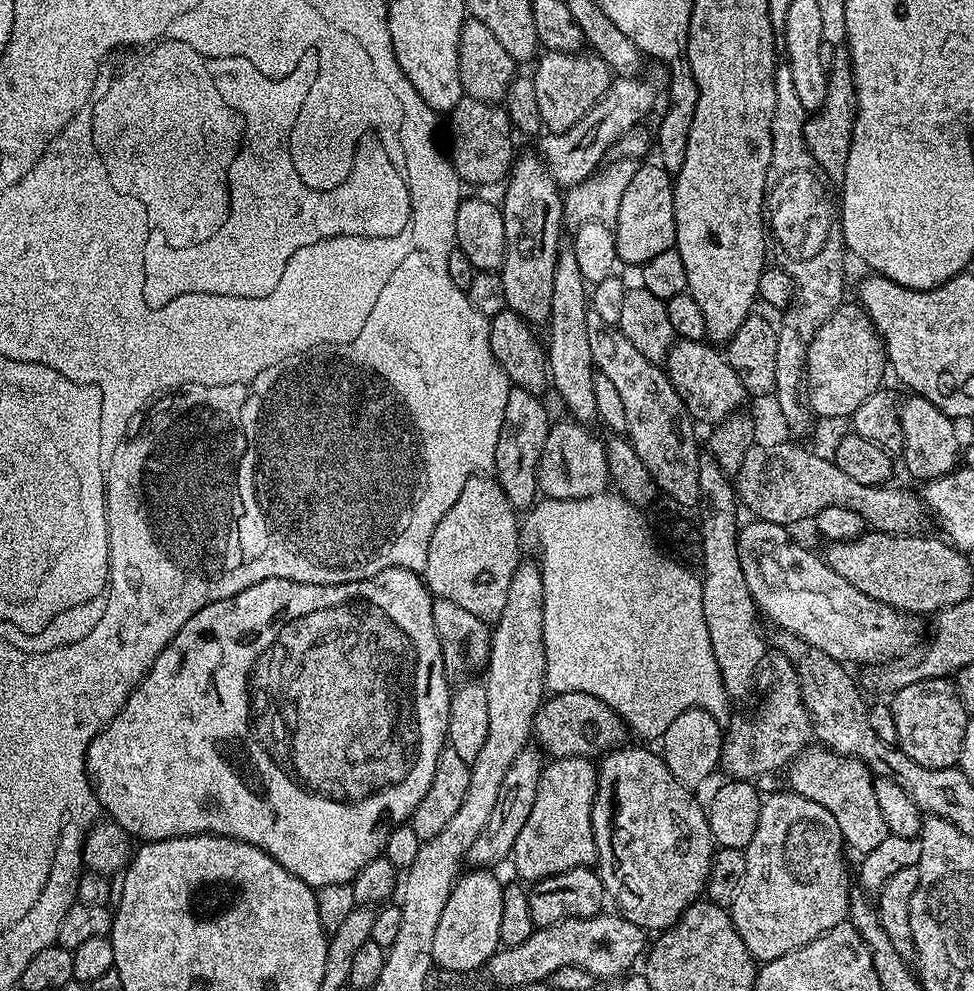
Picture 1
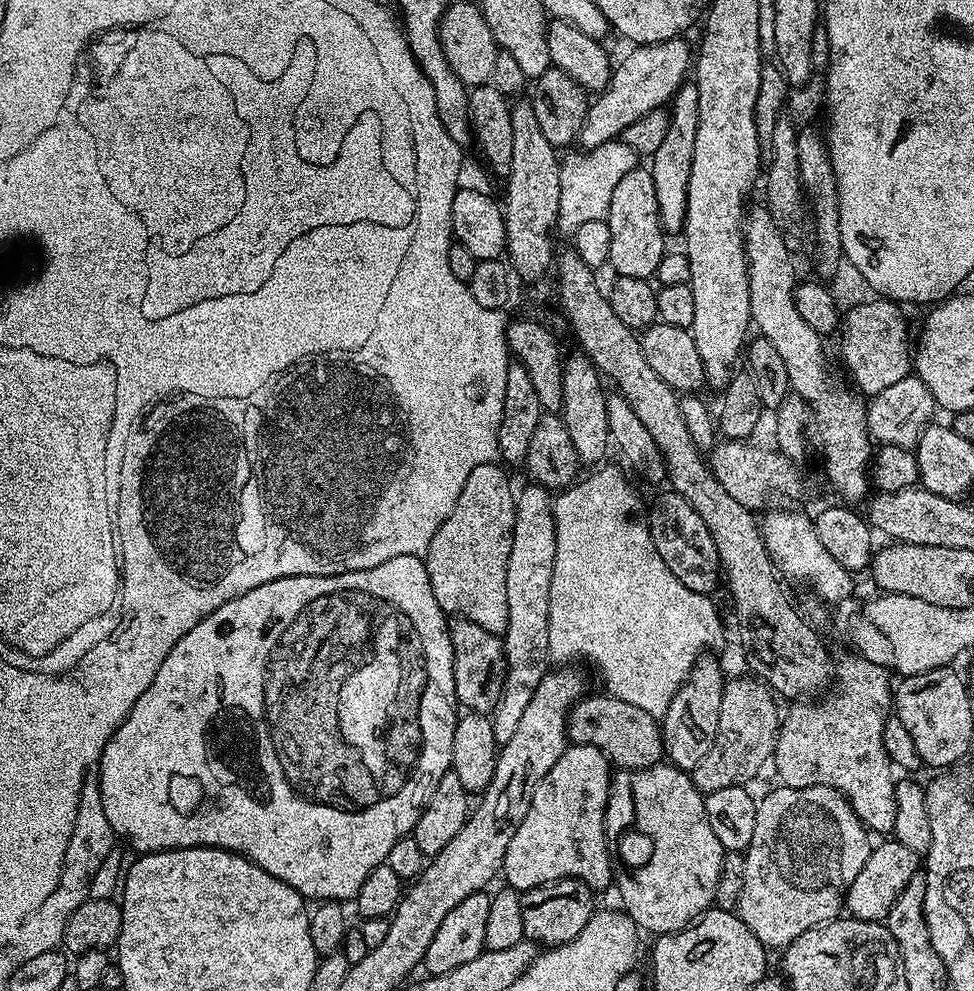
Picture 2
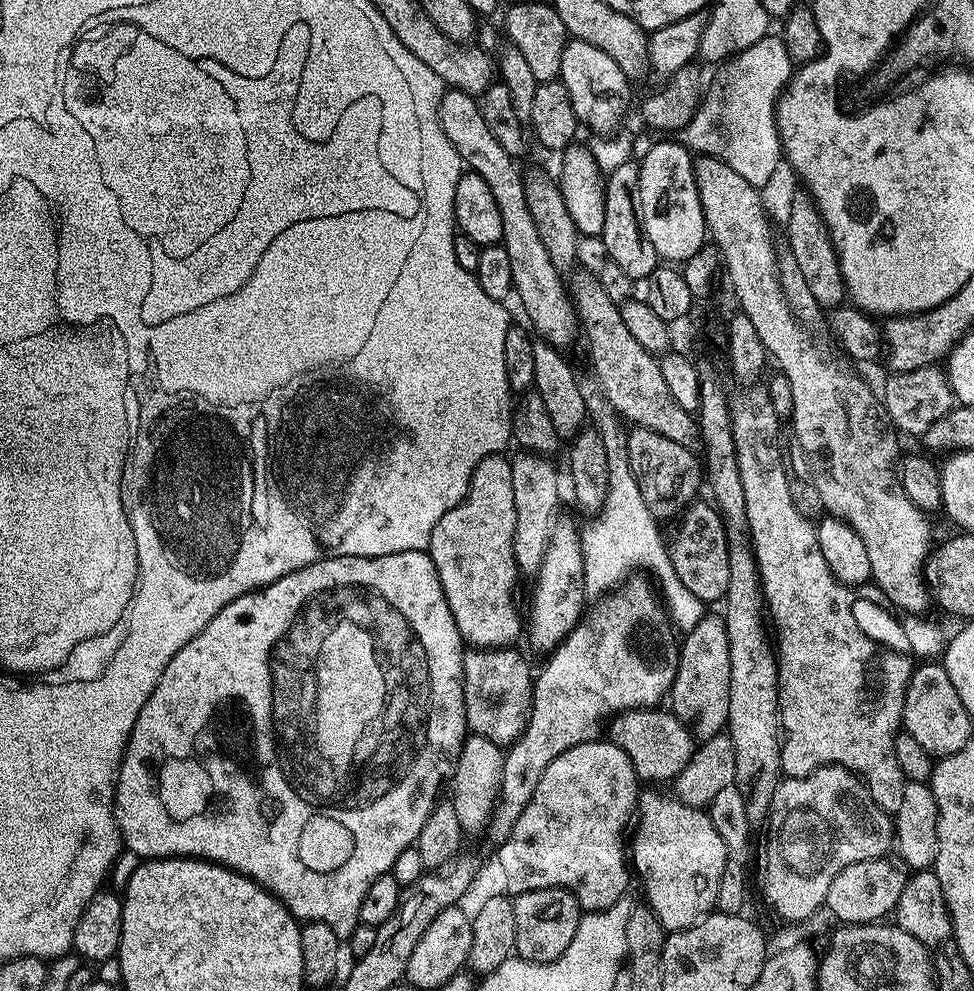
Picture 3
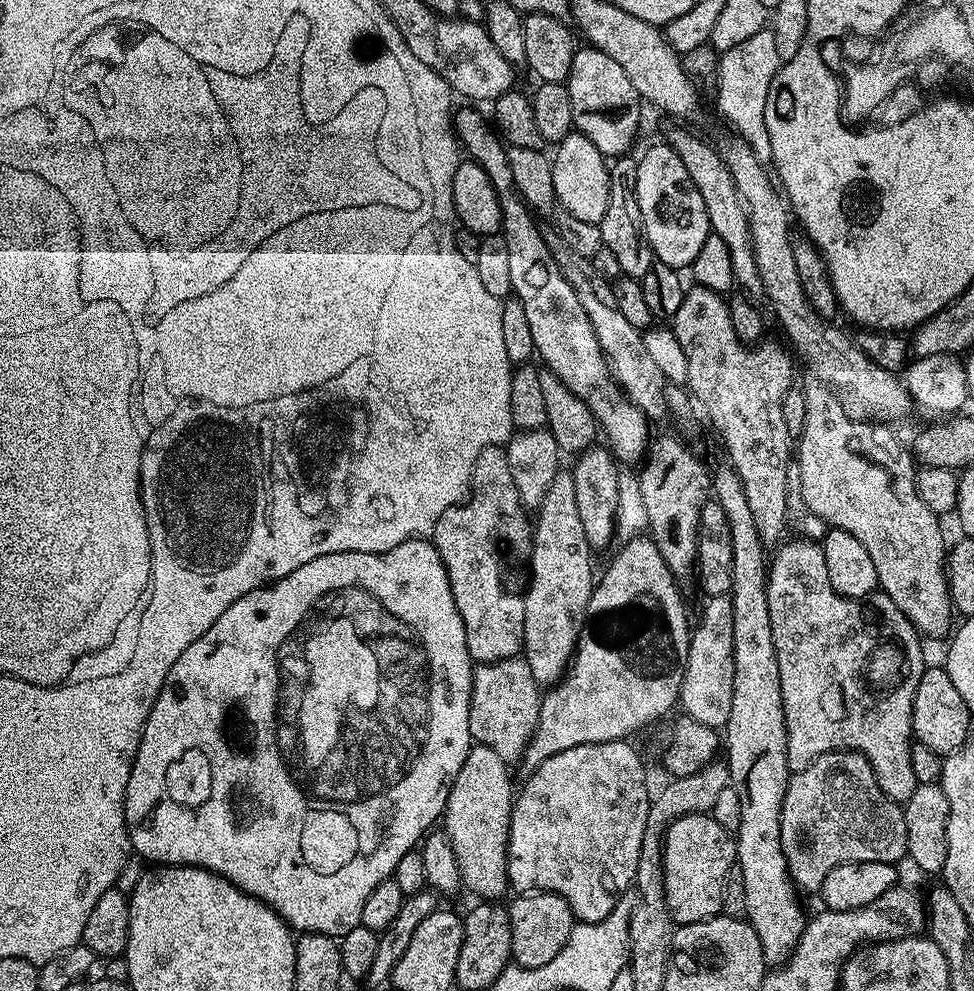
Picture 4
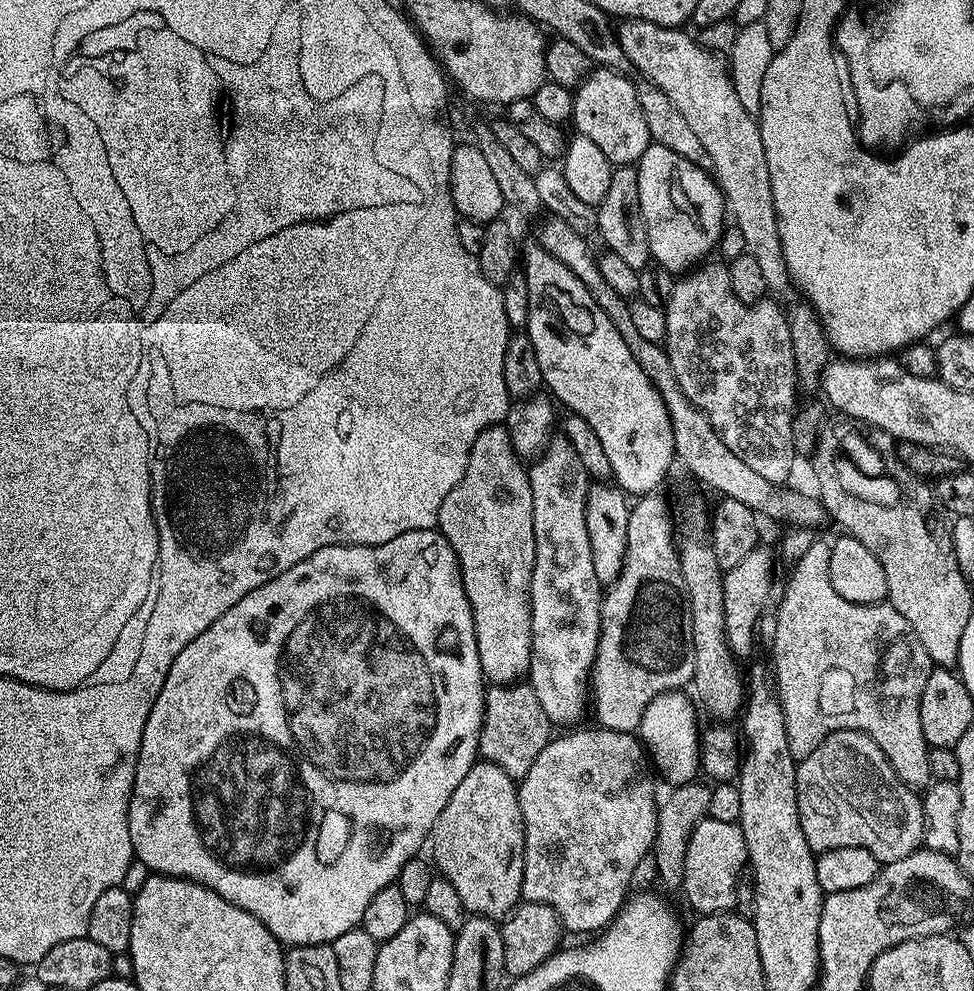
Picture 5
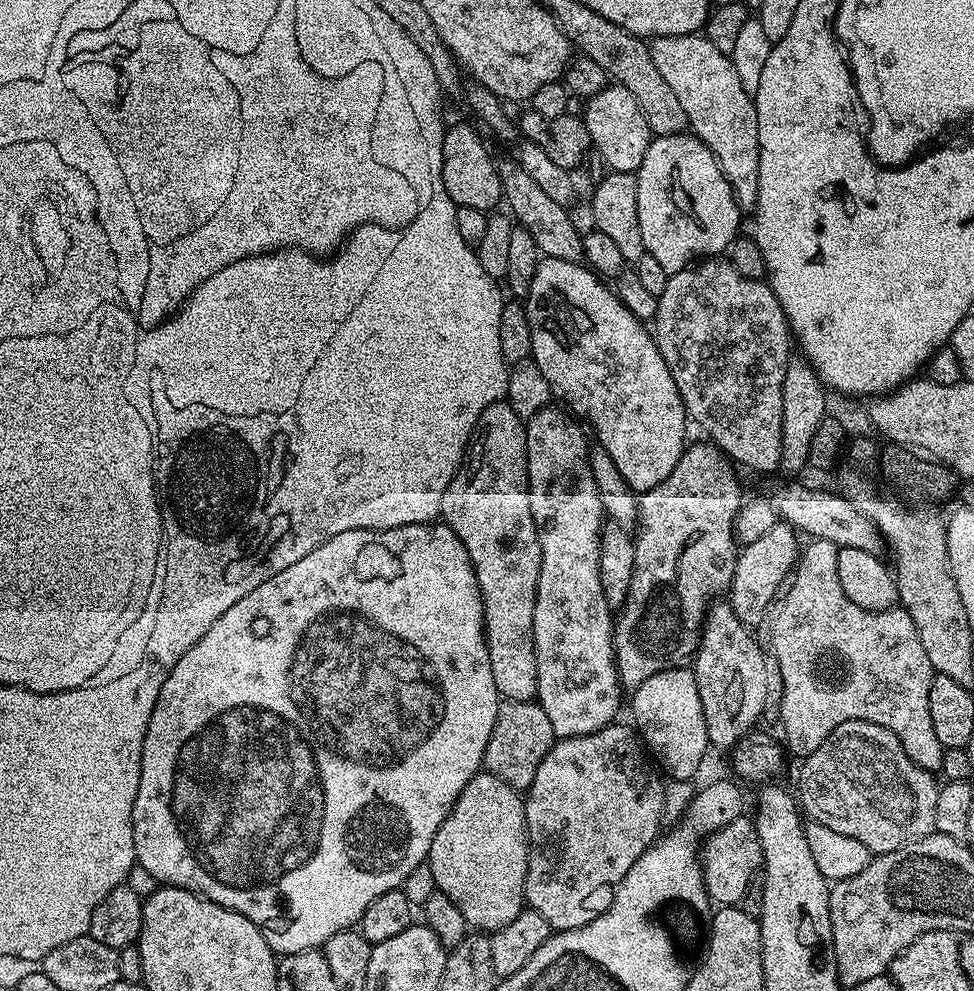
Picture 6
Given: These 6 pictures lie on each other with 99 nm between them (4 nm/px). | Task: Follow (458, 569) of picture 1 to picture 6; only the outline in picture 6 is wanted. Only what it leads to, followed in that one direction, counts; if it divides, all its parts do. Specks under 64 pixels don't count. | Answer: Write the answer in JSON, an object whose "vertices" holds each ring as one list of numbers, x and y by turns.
{"vertices":[[507,402,488,404,472,431,464,463,442,494,439,519,447,524,466,546,484,603,484,641,488,644,490,670,504,700,536,700,538,662,534,650,534,602,542,566,540,539,530,514,528,497,528,451,526,424]]}

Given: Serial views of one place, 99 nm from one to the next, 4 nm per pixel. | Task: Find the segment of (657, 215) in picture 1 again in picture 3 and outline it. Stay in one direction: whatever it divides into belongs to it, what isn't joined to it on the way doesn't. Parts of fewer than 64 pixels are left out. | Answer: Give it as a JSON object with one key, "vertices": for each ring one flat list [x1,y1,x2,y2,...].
{"vertices":[[630,159,607,173,604,183,605,221,599,234,606,242,608,259,613,260,625,274,630,274,633,282,643,281,658,267,658,257,654,246,644,235,641,214,638,211,637,188,639,186,640,165]]}

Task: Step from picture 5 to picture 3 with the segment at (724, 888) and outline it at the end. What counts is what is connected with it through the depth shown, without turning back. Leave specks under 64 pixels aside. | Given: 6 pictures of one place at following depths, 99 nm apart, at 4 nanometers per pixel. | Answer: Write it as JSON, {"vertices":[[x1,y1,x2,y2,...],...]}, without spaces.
{"vertices":[[641,791,638,797,638,820,636,837,630,840,630,864,640,875,640,884,644,887,647,907,658,918,665,933,681,932,699,924,705,916,716,908,718,885,722,882,722,870,729,855,726,842,722,842,717,821,703,808,695,808,682,802,675,794,668,796,664,792]]}

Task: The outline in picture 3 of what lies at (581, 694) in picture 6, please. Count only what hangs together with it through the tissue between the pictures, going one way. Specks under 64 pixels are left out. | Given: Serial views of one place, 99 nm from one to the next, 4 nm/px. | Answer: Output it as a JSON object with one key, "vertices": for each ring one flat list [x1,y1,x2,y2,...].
{"vertices":[[557,523,550,546,546,548,546,558,536,580,536,597,532,600,532,640,540,648,551,650,576,629,584,612,584,559,580,549,577,525]]}

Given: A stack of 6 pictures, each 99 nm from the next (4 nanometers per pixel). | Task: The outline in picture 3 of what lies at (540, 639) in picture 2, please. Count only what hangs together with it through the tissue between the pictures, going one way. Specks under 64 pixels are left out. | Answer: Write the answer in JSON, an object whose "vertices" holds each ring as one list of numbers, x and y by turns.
{"vertices":[[520,454,512,460,510,482,514,485,514,558,521,573,539,573,546,548,560,516,560,476,549,459]]}

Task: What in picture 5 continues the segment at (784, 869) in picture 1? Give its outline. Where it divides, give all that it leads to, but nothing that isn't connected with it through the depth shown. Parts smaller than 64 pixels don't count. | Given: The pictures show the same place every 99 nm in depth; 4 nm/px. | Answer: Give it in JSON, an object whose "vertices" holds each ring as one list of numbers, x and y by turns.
{"vertices":[[838,730,837,732,830,733,805,760,797,763,796,793,798,794,798,814,802,824,802,834,806,836,806,842,812,848,813,853,819,854,821,852,829,852,830,850,838,850,839,848,858,846,862,850,870,850,870,854,874,854,874,858,880,861,881,865,885,865,906,858,911,852,917,851,923,845,924,802,921,793,917,789,911,788,909,784,901,782,898,774,890,766,886,754,882,754,878,742,874,742,874,738,870,738,858,730]]}

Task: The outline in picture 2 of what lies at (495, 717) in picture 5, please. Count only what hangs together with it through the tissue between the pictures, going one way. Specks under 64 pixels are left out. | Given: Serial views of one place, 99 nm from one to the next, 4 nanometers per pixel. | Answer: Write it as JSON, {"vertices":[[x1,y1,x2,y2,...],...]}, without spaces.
{"vertices":[[463,618,453,619,449,623,448,633,454,654,454,690,457,705,469,712,491,714,498,706,504,689,506,658,503,639]]}

